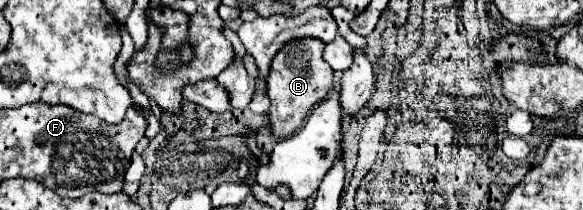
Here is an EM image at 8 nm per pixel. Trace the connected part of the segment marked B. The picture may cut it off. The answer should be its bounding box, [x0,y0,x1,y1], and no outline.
[268,37,332,137]

